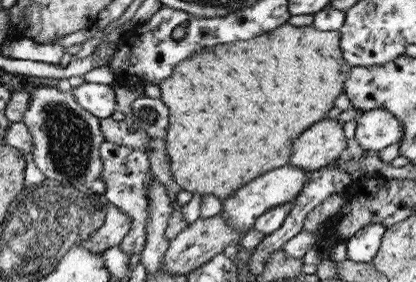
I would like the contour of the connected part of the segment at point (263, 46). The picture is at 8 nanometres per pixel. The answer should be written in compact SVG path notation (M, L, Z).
M283 24L283 26L275 28L273 32L269 32L269 34L261 34L257 38L243 40L243 42L231 42L231 44L207 47L207 49L191 55L191 58L179 62L175 70L173 70L171 77L158 83L161 87L160 100L169 109L169 128L166 130L164 140L167 156L169 156L169 162L171 163L171 174L175 182L184 191L191 192L192 194L197 192L197 194L201 195L213 194L223 201L242 186L245 186L249 180L253 180L253 178L257 178L257 176L261 176L261 174L265 174L265 172L269 172L273 168L288 165L293 140L303 130L307 130L311 124L315 124L315 122L319 122L322 118L327 117L327 113L335 106L335 100L340 94L344 93L344 82L350 74L351 67L343 60L339 42L341 42L341 32L339 31L319 31L312 26L295 28L291 24Z

